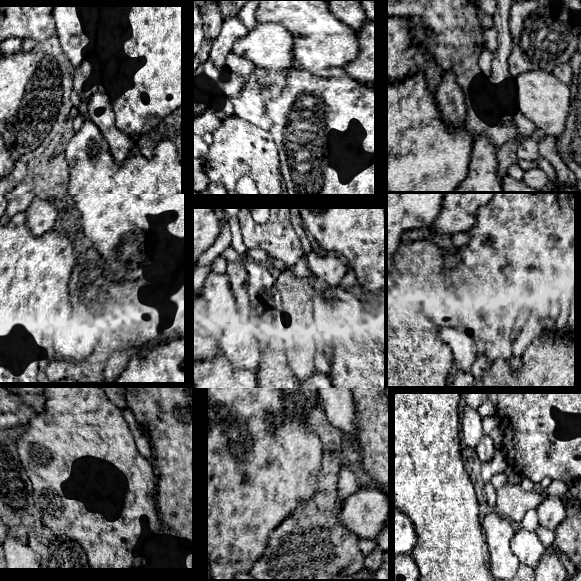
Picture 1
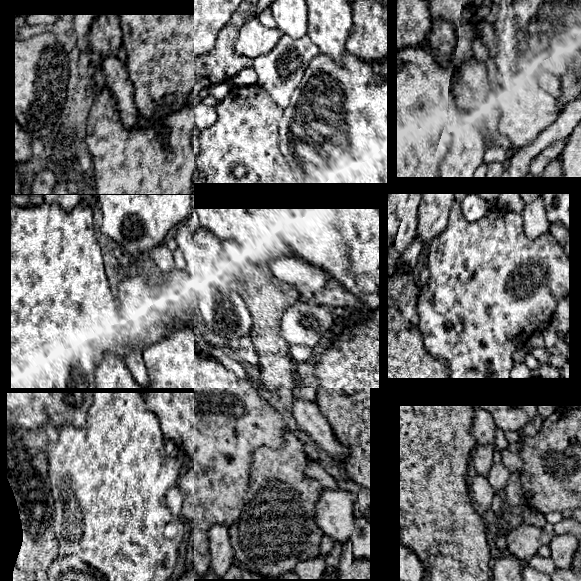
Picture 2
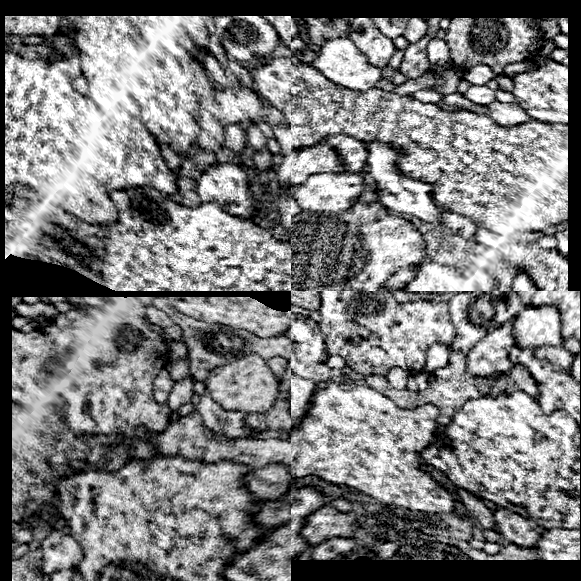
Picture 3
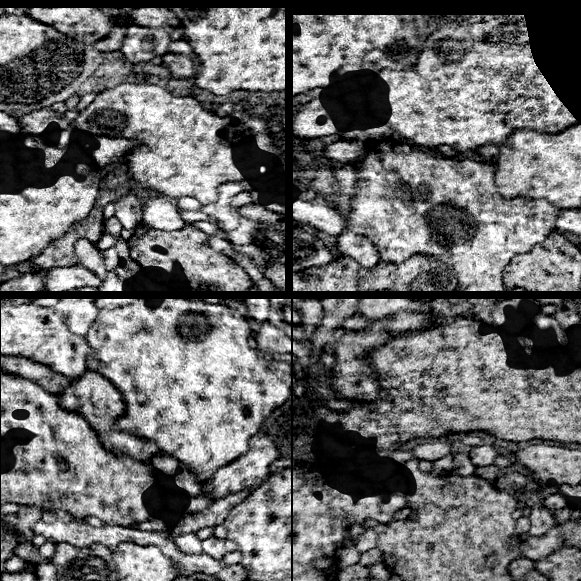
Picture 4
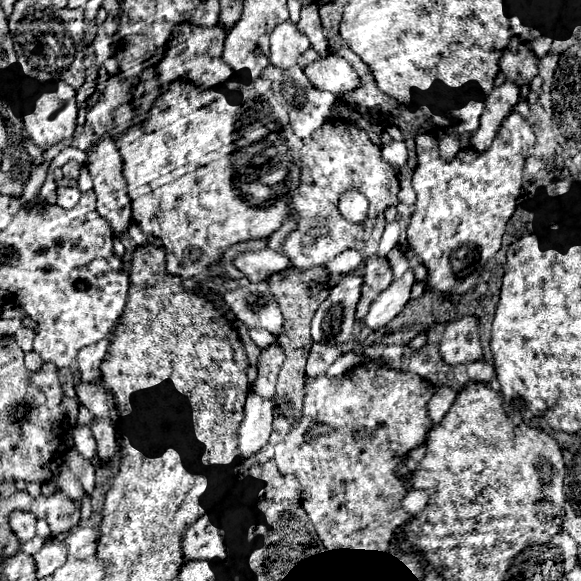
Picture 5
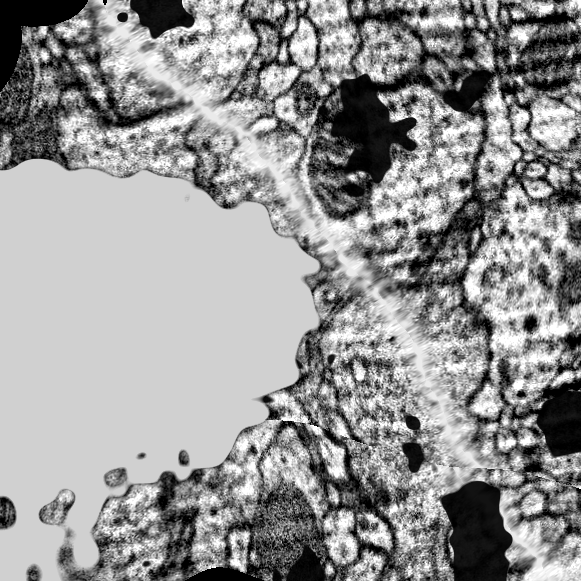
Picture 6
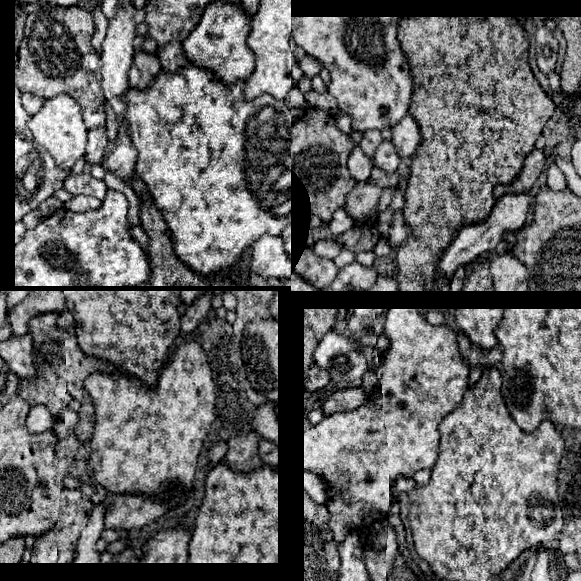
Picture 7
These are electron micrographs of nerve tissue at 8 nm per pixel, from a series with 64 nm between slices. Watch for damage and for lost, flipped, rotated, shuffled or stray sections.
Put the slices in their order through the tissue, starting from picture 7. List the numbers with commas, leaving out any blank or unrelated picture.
7, 3, 6, 2, 5, 1, 4

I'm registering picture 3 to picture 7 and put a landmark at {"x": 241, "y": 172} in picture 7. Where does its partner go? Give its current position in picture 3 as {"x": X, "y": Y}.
{"x": 143, "y": 559}

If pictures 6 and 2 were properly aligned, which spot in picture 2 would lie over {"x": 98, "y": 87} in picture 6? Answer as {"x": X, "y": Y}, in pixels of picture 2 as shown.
{"x": 124, "y": 85}

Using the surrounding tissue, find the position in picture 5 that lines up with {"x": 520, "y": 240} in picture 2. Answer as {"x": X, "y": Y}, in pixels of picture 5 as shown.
{"x": 13, "y": 231}

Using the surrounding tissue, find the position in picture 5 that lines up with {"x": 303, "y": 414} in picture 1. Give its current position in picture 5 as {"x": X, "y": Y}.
{"x": 287, "y": 432}

